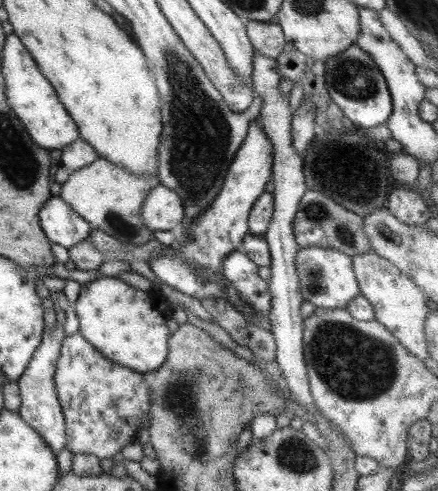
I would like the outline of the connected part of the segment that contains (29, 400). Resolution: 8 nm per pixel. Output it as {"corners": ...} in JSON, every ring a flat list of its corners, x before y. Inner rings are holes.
{"corners":[[56,309,55,311,55,325,51,328,51,332,45,330,45,333,41,335,41,342,39,342,37,350,33,352,29,364,23,370,23,374,16,381,16,384,20,397,20,406,17,412,19,418,37,432,56,455,65,446,66,436,64,417,61,413,61,406,57,401,57,395,55,395,55,387,53,385,53,374,61,349,60,345,65,338,65,334,63,334,65,316,61,309]]}

